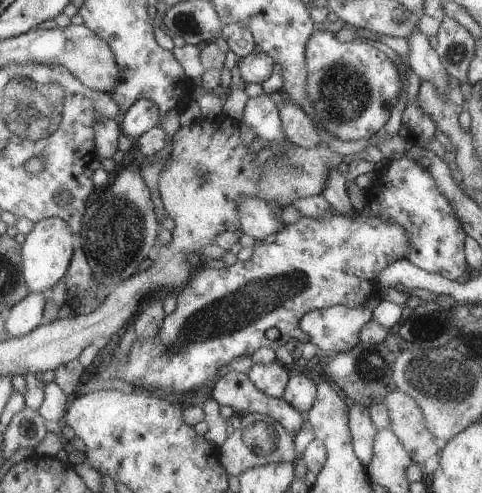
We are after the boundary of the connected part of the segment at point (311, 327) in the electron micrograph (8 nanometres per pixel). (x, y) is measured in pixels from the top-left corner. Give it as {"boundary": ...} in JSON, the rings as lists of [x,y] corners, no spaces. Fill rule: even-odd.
{"boundary":[[[328,306],[306,312],[300,318],[300,328],[320,353],[345,352],[361,342],[359,333],[364,324],[373,320],[372,312],[366,307]]]}

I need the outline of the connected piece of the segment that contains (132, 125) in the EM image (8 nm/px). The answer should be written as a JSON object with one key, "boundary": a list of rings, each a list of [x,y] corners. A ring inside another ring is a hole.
{"boundary":[[[148,99],[138,100],[126,112],[126,115],[119,118],[121,132],[126,136],[138,139],[150,128],[155,128],[160,123],[160,112],[158,108]]]}

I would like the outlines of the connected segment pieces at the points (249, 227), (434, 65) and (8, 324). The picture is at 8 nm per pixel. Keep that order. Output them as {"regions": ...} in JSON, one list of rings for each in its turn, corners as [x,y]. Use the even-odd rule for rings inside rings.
{"regions":[[[[242,196],[236,202],[236,212],[240,220],[240,230],[257,243],[280,230],[276,209],[256,196]]],[[[416,28],[407,40],[410,45],[407,54],[410,70],[419,76],[421,82],[432,82],[438,92],[446,92],[450,76],[438,52],[430,46],[429,36]]],[[[31,292],[24,300],[12,306],[5,315],[4,326],[11,337],[24,337],[43,324],[46,295]]]]}

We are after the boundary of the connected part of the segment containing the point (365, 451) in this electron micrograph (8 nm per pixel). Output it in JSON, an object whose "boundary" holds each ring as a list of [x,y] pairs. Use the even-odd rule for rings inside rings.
{"boundary":[[[354,402],[348,410],[351,442],[356,457],[367,468],[374,458],[373,445],[377,428],[370,418],[369,408]]]}

